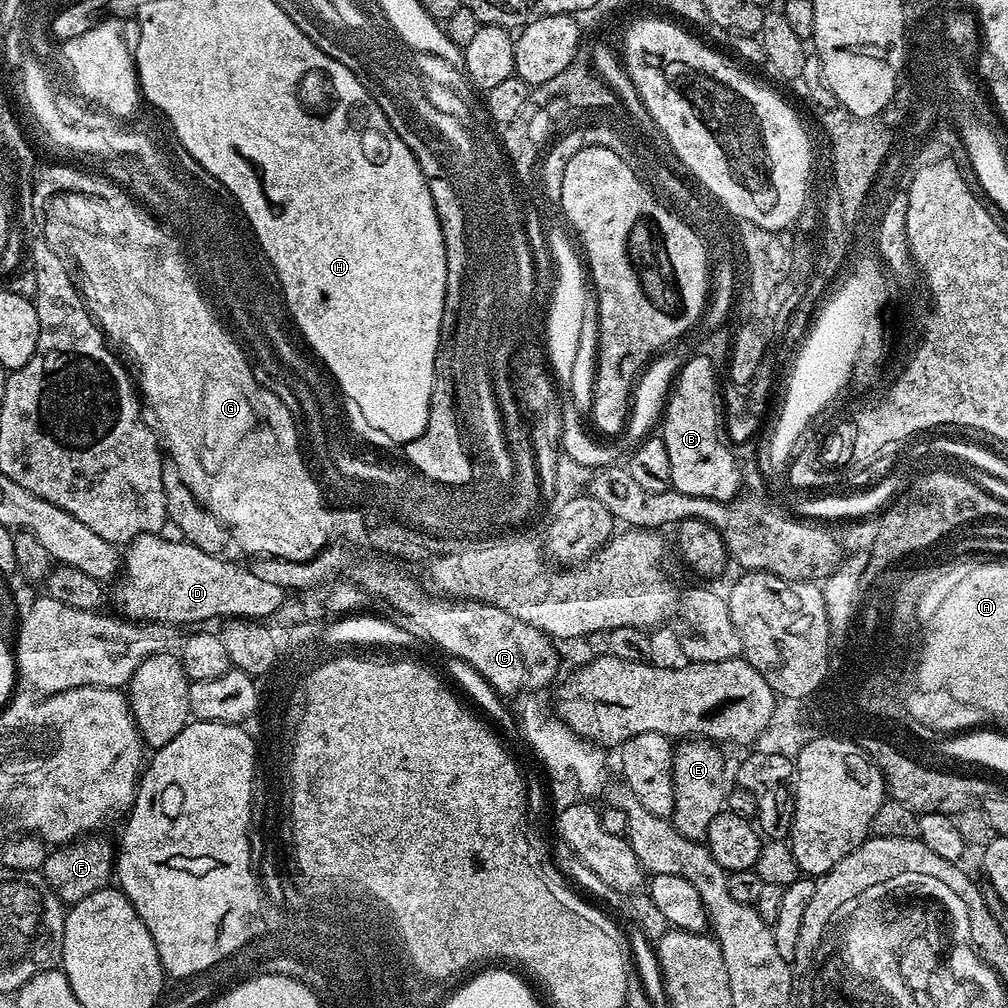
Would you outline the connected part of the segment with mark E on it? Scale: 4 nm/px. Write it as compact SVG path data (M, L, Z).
M692 738L675 745L672 754L672 785L674 806L670 817L672 825L691 840L707 841L710 822L725 811L724 756L711 740Z

